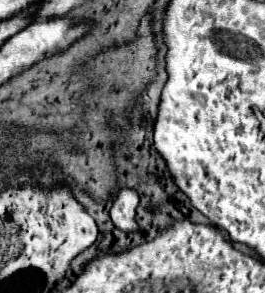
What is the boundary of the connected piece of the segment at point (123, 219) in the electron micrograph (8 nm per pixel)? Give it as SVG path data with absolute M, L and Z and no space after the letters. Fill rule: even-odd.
M128 186L120 188L112 202L112 208L110 208L110 218L112 218L114 226L118 226L120 230L126 230L126 232L134 232L138 228L134 222L136 206L138 206L138 192Z

